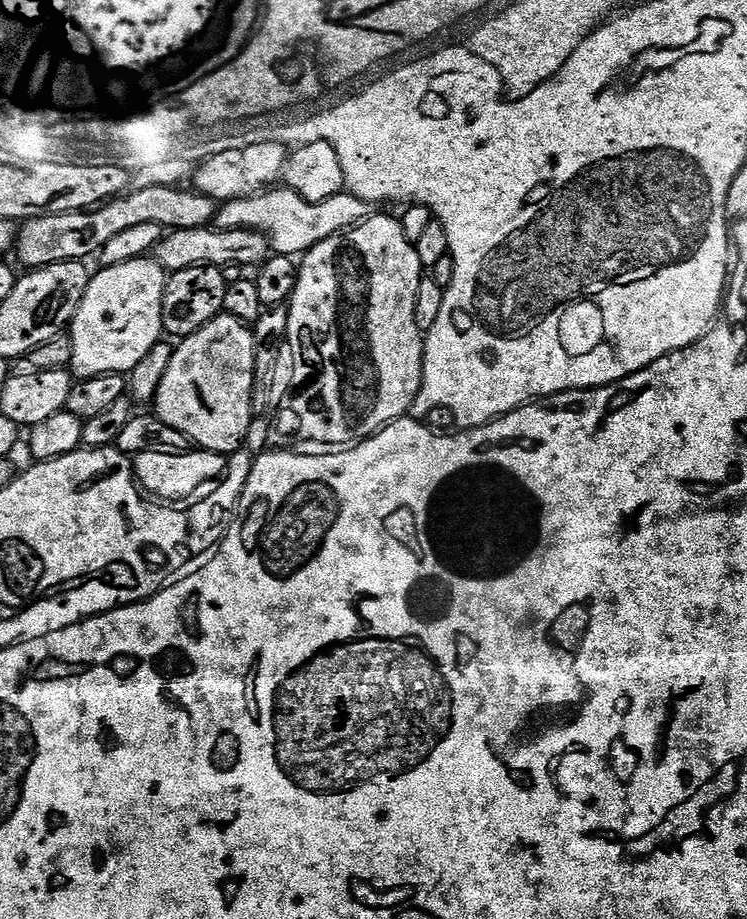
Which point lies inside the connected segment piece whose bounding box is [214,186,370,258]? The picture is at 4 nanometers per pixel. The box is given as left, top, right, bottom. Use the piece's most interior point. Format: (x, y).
(293, 225)

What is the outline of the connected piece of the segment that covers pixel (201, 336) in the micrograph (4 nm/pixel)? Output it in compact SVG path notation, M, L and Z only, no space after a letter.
M221 314L206 322L194 334L183 337L175 345L166 374L154 397L155 415L166 426L178 430L198 449L231 454L245 443L245 436L254 417L252 387L256 384L256 348L258 341L253 329L236 316Z

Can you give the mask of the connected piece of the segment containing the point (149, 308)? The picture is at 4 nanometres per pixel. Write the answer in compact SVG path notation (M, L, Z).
M143 255L99 270L97 276L95 273L89 279L84 297L70 321L70 368L80 378L107 372L127 374L162 340L162 294L166 279L163 266Z

